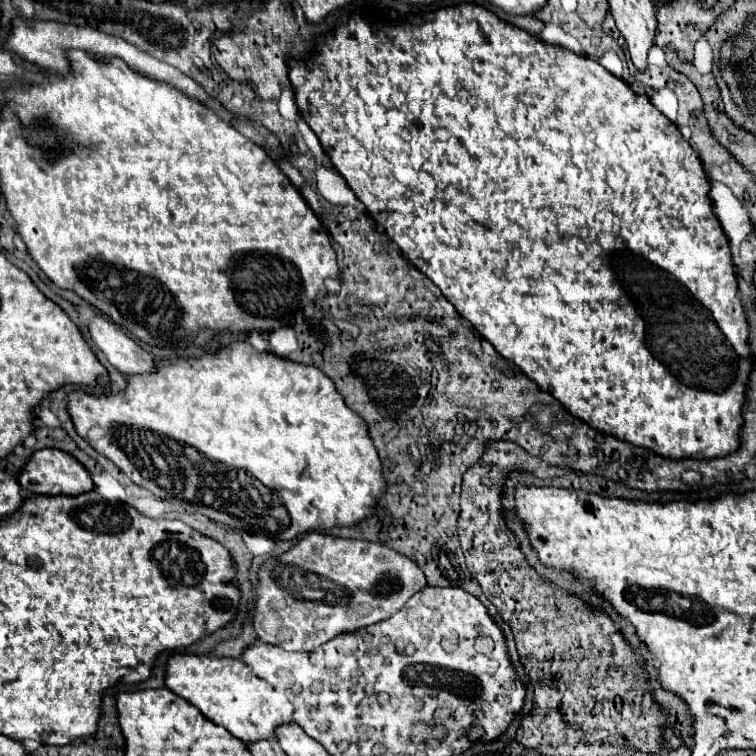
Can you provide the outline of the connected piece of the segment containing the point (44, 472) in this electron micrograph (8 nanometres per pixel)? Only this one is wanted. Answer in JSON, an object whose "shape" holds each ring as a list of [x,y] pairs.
{"shape":[[[57,448],[37,450],[31,456],[31,460],[27,462],[27,466],[23,468],[23,472],[19,474],[19,484],[21,484],[21,488],[27,496],[33,496],[33,494],[69,494],[69,496],[77,496],[77,494],[91,492],[95,488],[87,468],[77,458],[73,458],[71,454],[67,454],[63,450],[57,450]]]}

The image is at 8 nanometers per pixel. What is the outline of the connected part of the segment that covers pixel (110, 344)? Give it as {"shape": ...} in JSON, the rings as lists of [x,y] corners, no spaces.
{"shape":[[[95,316],[89,324],[93,342],[105,352],[107,360],[127,376],[155,372],[155,360],[137,342],[133,342],[121,328],[103,316]]]}

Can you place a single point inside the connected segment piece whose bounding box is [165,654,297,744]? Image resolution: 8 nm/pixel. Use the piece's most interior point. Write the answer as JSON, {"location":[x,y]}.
{"location":[224,689]}

